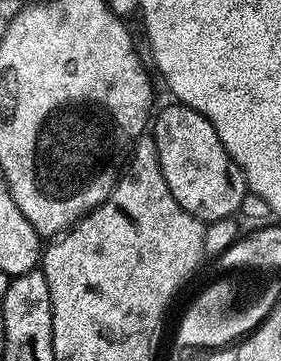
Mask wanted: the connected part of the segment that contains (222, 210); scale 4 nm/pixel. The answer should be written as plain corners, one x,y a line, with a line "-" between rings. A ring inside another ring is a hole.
170,102
167,108
159,112
157,109
152,120
152,135
164,182
168,182
172,198
176,198
188,214
203,222
224,220
235,215
234,211
248,197
246,179
228,150
224,150
224,142
220,142
220,134
216,134
208,118
187,104

